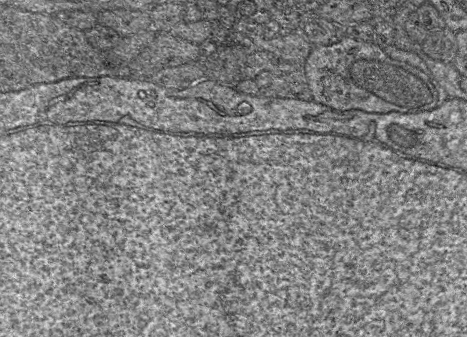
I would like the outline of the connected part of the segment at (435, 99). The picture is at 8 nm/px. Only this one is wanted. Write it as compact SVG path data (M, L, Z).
M342 36L331 45L313 45L302 66L312 100L338 111L416 113L440 106L448 96L430 75L403 61L392 59L375 42Z

